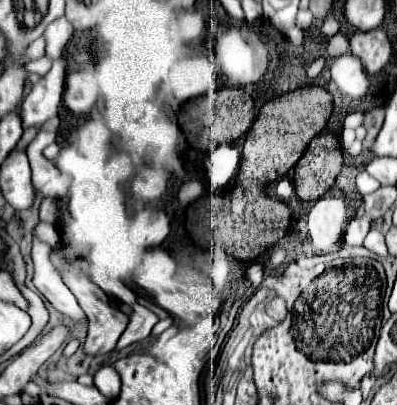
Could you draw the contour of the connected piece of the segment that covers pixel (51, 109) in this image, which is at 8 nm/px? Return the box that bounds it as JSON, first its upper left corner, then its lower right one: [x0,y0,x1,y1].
[19,57,67,131]

